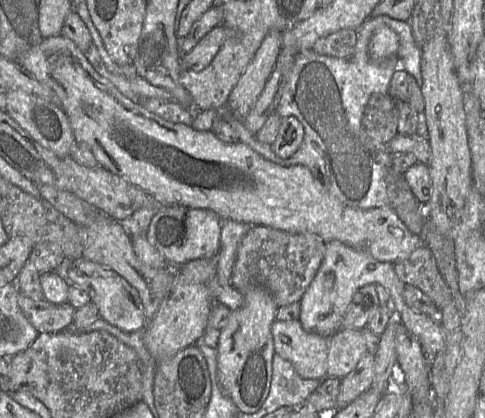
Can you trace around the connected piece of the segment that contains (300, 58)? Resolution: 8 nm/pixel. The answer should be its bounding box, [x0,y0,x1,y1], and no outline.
[228,17,399,209]

